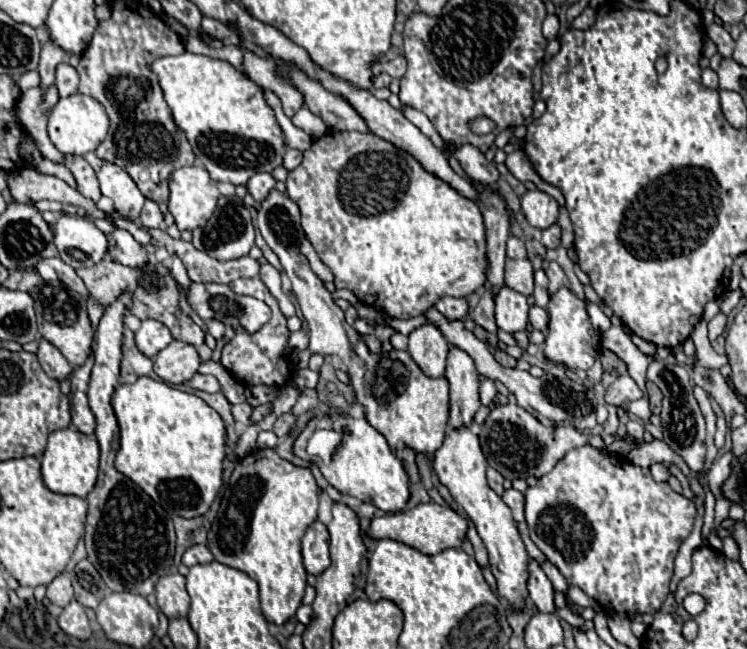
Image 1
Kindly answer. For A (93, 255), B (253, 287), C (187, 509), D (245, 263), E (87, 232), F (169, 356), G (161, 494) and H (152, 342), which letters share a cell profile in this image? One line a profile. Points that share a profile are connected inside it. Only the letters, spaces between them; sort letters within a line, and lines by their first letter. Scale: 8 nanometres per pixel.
A E
B
C G
D
F
H

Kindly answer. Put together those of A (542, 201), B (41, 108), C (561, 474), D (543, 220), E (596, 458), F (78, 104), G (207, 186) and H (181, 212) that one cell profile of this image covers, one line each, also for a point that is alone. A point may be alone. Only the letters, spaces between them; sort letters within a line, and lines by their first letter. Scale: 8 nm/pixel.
A D
B
C E
F
G H

